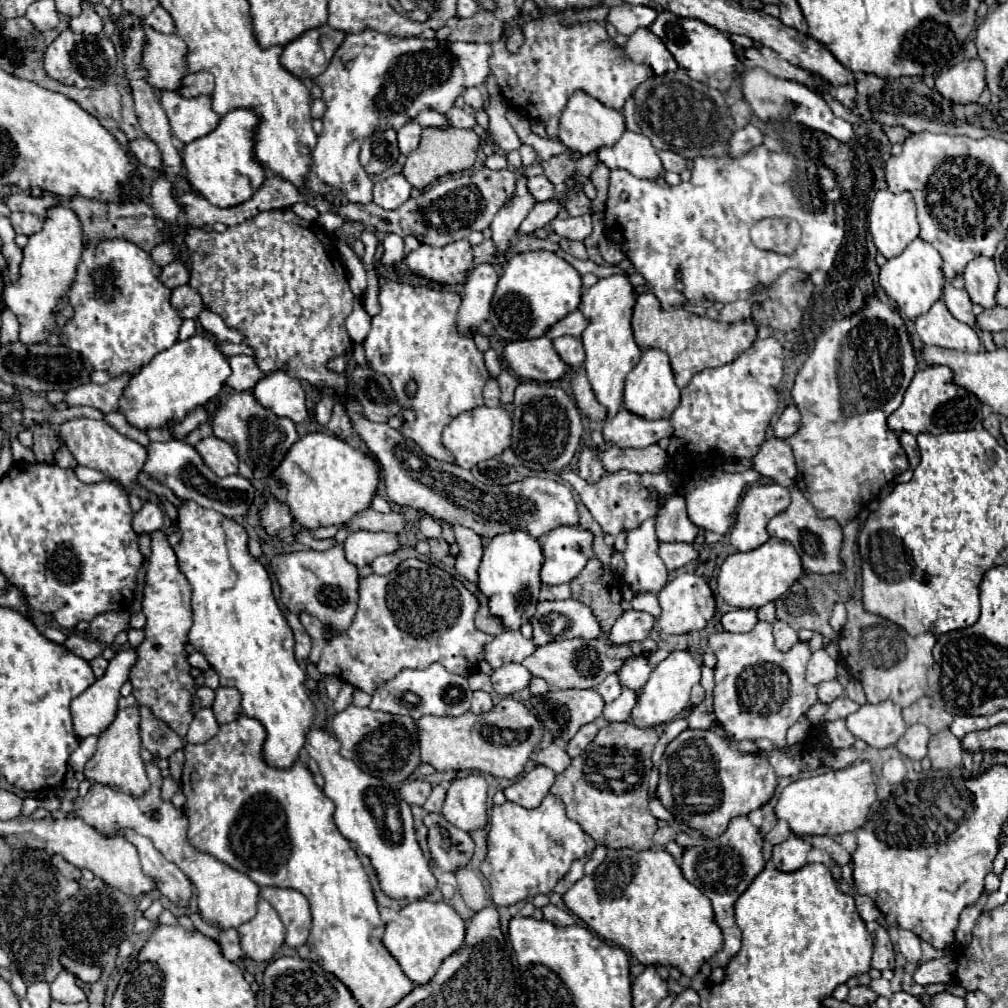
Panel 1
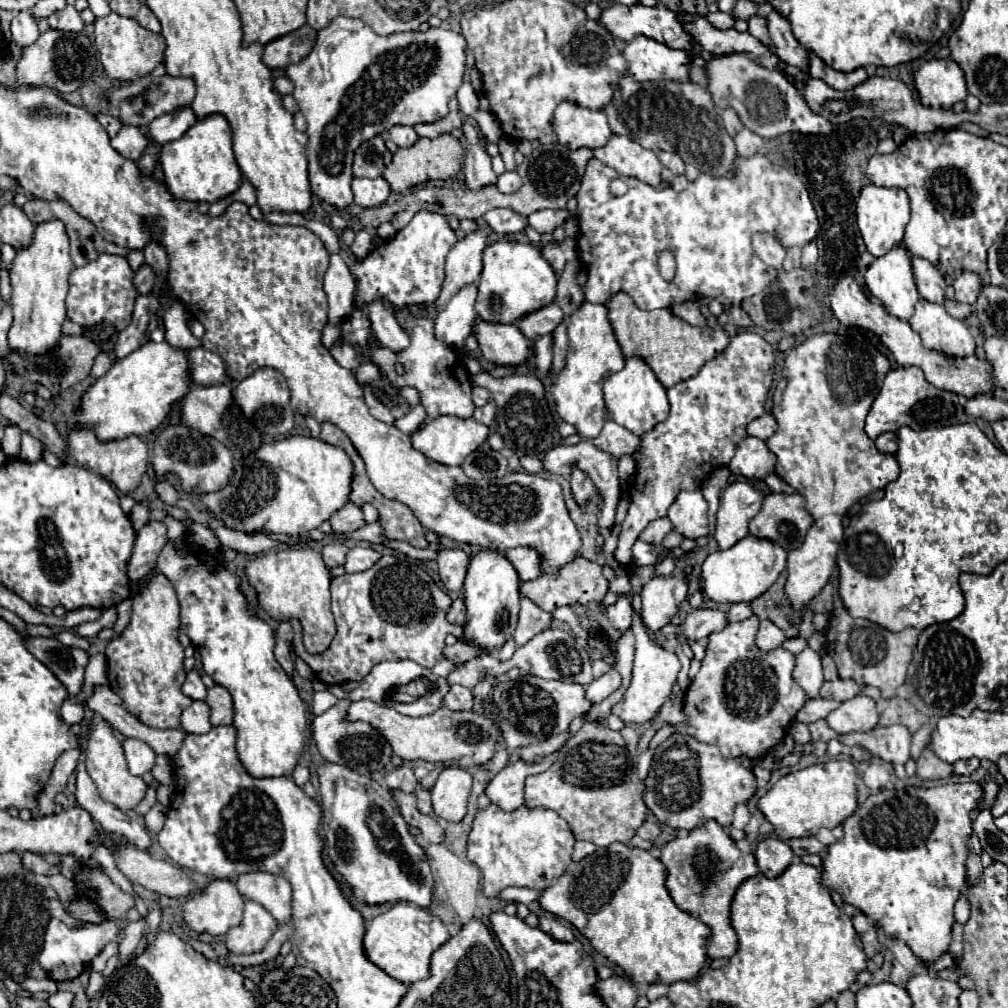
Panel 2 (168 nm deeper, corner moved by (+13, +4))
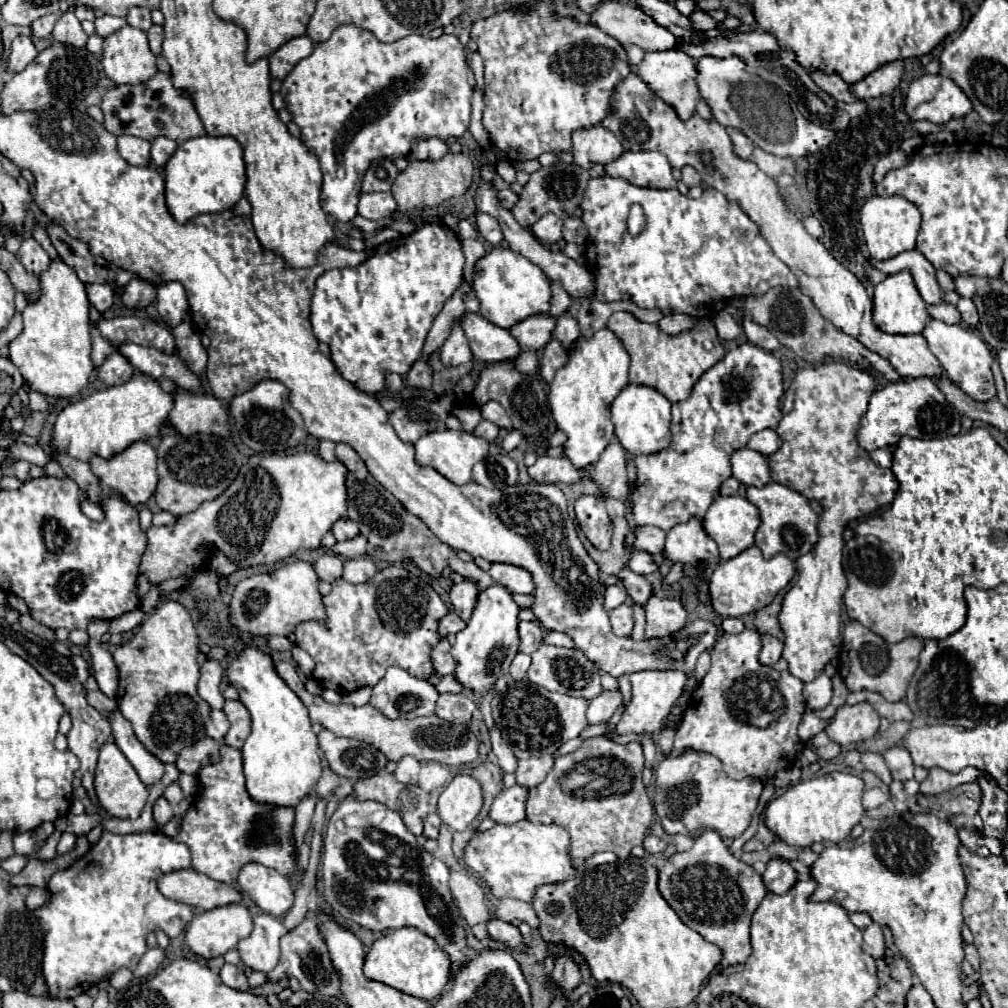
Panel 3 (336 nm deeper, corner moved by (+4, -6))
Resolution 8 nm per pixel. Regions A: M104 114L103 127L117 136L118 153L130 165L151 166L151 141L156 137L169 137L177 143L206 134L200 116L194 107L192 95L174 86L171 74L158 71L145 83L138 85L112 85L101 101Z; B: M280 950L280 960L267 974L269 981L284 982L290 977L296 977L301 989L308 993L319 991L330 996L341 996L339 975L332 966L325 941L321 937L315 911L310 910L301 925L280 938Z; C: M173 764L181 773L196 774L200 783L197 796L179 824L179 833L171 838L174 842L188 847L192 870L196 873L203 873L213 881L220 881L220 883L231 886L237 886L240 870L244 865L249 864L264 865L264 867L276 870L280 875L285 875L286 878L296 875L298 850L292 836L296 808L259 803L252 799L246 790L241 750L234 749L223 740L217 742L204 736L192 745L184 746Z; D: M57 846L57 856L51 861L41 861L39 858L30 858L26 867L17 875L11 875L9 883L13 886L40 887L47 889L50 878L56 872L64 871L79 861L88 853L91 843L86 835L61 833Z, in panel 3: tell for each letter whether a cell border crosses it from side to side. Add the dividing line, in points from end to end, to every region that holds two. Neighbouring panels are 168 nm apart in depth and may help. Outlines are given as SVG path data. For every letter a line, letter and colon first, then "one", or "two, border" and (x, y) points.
A: two, border (117, 136), (120, 134), (132, 134), (150, 141)
B: one
C: two, border (219, 742), (219, 756), (217, 760), (202, 764), (196, 770), (196, 774)
D: two, border (79, 836), (76, 845), (70, 851), (63, 855), (57, 855)

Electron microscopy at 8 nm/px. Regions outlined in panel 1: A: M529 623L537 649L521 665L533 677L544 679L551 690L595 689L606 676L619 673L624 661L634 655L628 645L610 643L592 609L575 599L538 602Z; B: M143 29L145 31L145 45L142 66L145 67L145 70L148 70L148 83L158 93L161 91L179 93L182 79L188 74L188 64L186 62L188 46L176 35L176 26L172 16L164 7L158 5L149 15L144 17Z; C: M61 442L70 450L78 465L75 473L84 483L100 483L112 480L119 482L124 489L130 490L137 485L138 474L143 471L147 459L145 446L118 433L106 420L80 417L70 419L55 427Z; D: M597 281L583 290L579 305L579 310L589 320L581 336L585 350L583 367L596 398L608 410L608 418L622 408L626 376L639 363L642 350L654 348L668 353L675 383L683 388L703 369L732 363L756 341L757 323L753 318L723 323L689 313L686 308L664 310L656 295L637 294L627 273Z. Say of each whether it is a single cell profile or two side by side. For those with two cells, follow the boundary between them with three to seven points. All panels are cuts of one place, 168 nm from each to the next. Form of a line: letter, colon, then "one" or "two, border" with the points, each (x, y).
A: two, border (604, 636), (591, 639), (579, 637), (561, 638), (537, 646)
B: two, border (143, 24), (145, 23), (160, 32), (174, 32)
C: two, border (78, 464), (96, 468), (109, 479)
D: two, border (638, 294), (632, 308), (631, 329), (635, 342), (643, 349)

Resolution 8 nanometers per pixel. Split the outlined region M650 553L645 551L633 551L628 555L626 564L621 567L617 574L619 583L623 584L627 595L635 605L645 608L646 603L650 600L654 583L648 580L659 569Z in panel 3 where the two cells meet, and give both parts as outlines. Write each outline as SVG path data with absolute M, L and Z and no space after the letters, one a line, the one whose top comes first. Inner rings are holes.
M635 550L632 554L628 555L626 563L629 565L632 572L650 577L654 575L657 569L659 569L659 565L656 565L652 558L653 557L650 553Z
M626 563L621 567L617 578L619 579L619 583L623 584L623 587L625 587L625 591L627 595L631 597L633 603L644 609L646 603L652 596L651 592L654 588L652 581L648 583L648 580L650 580L649 577L632 572L629 565Z

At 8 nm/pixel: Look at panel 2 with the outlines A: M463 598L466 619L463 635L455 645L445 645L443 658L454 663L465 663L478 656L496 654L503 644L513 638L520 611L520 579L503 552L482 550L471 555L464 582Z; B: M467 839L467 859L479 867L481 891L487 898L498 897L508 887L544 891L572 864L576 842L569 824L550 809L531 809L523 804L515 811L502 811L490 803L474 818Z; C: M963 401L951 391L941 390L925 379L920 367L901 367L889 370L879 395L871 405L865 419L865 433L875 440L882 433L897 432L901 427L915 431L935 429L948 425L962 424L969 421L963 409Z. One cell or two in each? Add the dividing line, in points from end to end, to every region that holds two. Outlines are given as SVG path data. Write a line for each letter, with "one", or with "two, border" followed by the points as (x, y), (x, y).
A: two, border (459, 640), (474, 644), (480, 650), (480, 655)
B: one
C: one

